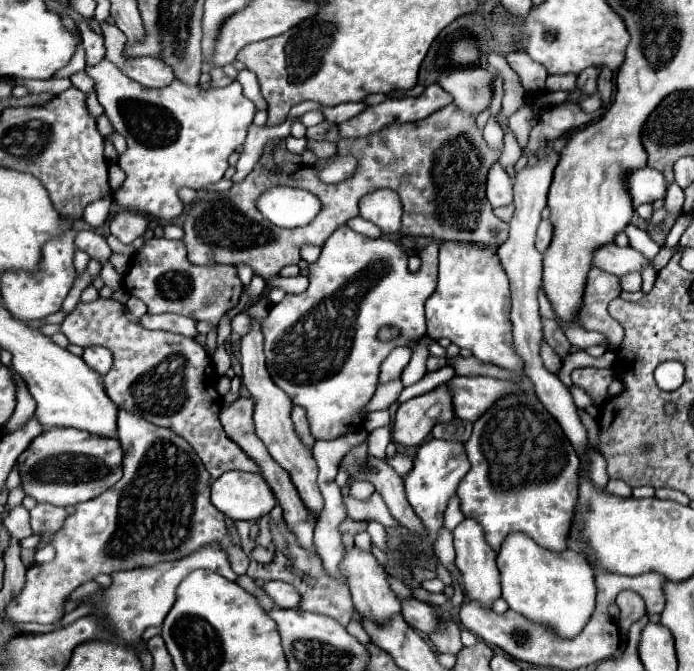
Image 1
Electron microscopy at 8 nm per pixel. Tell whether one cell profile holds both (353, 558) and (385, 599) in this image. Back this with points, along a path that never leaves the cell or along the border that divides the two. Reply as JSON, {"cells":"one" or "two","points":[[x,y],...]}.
{"cells":"one","points":[[367,583],[375,600]]}

